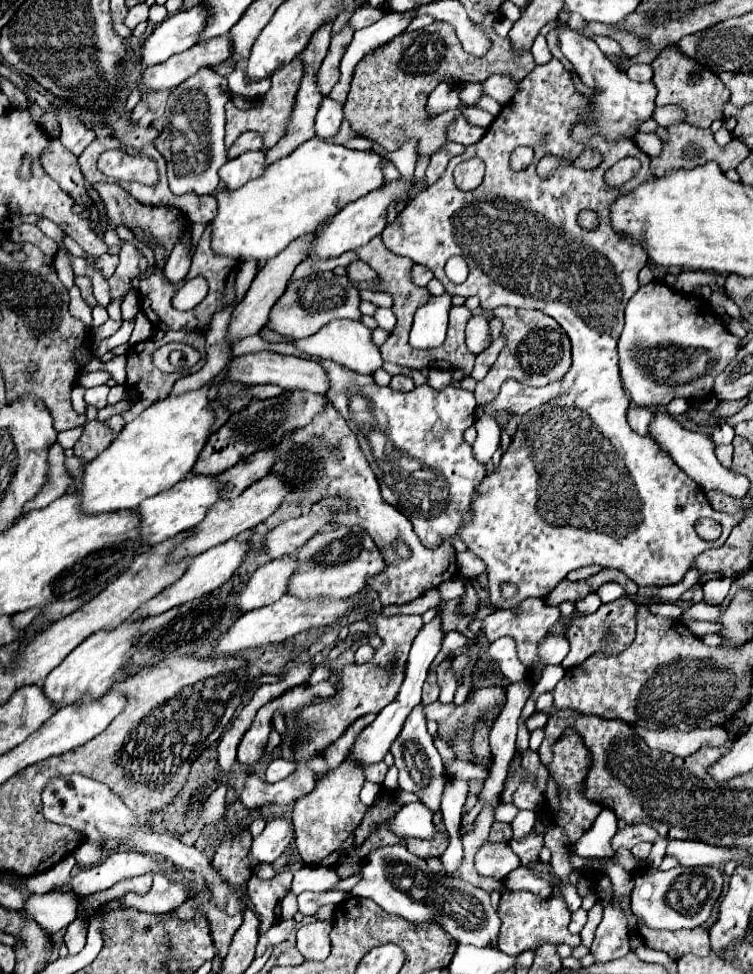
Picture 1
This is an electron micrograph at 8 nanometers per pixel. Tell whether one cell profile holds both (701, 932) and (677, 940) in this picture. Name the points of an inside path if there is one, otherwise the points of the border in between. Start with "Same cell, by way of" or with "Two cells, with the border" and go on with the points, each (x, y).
Same cell, by way of (689, 938)

